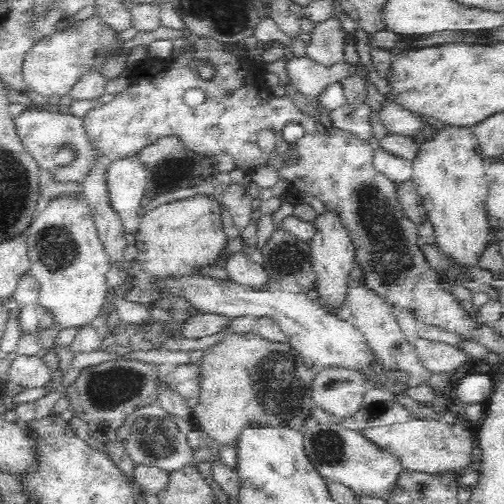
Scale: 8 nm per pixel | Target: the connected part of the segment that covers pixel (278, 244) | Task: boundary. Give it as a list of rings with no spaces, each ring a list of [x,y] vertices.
[[[278,228],[272,233],[262,253],[264,258],[262,266],[267,270],[269,277],[275,280],[277,288],[288,293],[308,293],[313,288],[314,271],[310,264],[308,243],[304,243],[284,229]]]

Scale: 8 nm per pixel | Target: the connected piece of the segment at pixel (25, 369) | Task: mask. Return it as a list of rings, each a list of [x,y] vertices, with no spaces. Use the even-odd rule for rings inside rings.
[[[18,356],[10,370],[11,387],[42,388],[46,386],[51,376],[51,369],[42,358],[36,356]]]

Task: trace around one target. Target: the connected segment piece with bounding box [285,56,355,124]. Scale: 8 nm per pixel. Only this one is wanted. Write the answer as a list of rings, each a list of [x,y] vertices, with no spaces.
[[[290,56],[285,67],[292,84],[306,98],[308,106],[321,116],[319,119],[322,122],[330,124],[329,116],[332,111],[322,105],[319,96],[329,84],[341,81],[344,76],[348,76],[348,72],[355,72],[354,68],[346,62],[324,66],[308,56],[302,58]]]

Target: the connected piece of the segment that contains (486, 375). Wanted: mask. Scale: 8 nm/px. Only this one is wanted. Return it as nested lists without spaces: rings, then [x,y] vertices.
[[[490,370],[468,374],[452,386],[456,392],[456,404],[486,404],[492,386],[494,386],[494,380]]]

